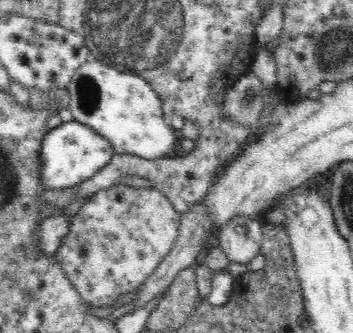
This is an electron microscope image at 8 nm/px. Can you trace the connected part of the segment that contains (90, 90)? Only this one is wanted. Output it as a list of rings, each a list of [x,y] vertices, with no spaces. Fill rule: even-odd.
[[[101,56],[87,57],[71,76],[67,89],[71,98],[68,109],[74,119],[108,137],[119,153],[156,159],[167,155],[180,137],[164,122],[161,99],[149,81],[138,73],[119,71]]]

